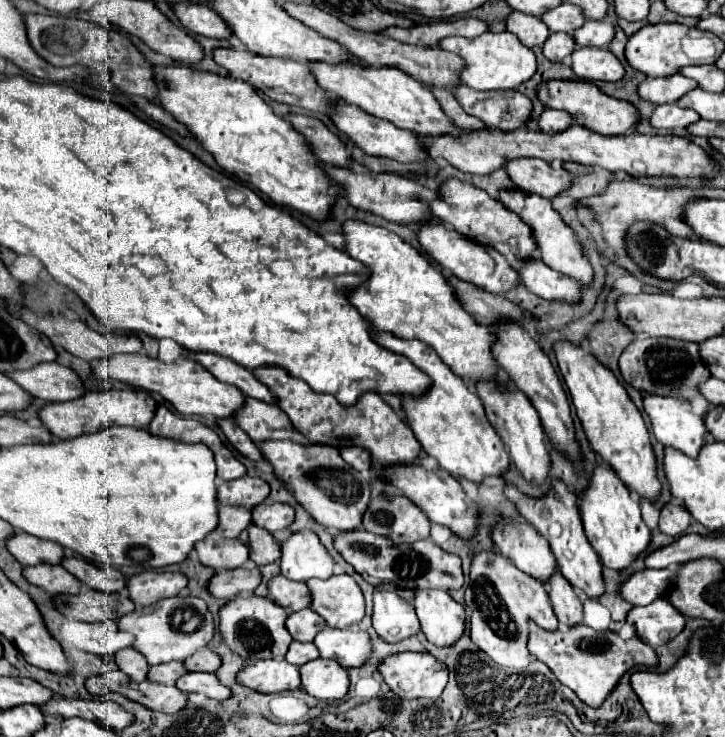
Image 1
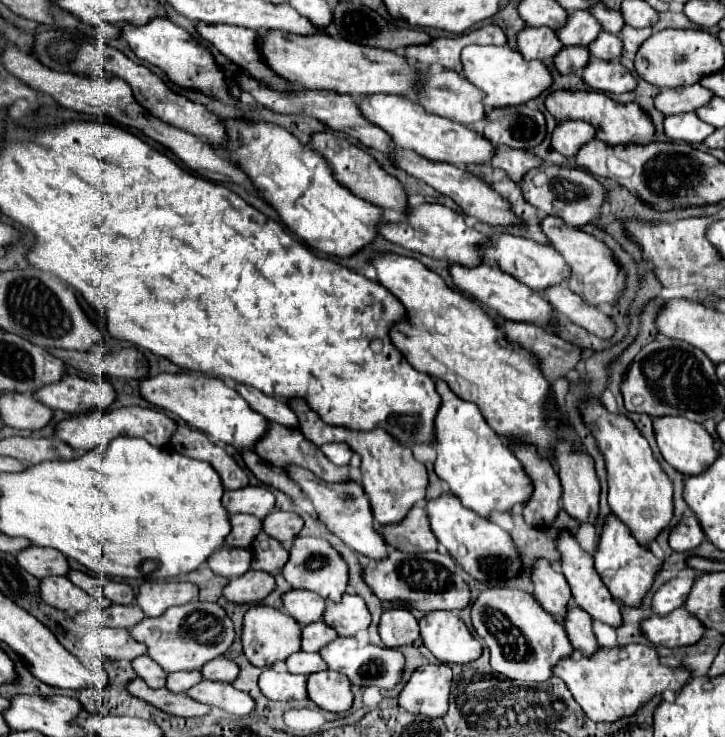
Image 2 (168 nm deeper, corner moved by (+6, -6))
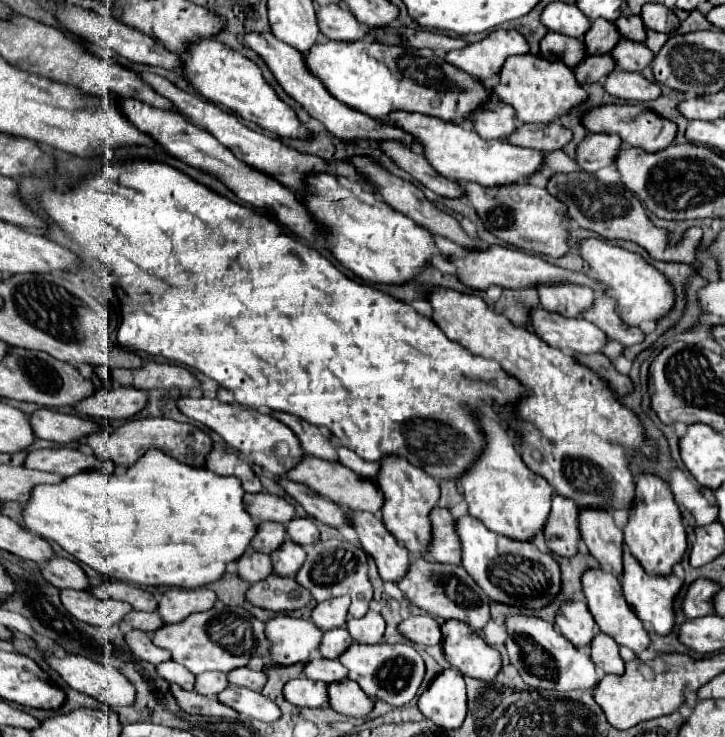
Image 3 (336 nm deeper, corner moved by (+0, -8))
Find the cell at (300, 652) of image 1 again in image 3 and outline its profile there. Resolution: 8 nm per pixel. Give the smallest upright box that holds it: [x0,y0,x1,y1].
[303,658,347,684]

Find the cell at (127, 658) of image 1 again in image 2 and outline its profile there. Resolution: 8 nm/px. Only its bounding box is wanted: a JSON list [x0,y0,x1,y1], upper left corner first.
[131,656,167,688]

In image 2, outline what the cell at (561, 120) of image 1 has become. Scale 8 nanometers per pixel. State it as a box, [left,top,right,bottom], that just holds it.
[551,120,595,158]

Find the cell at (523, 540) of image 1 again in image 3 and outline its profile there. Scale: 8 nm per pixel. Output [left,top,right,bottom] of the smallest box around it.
[557,602,595,648]

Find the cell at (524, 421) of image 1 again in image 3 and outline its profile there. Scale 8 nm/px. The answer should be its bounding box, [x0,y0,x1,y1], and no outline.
[543,496,581,556]

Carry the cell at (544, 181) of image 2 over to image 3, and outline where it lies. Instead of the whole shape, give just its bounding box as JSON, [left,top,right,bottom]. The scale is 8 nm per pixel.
[547,172,703,268]

